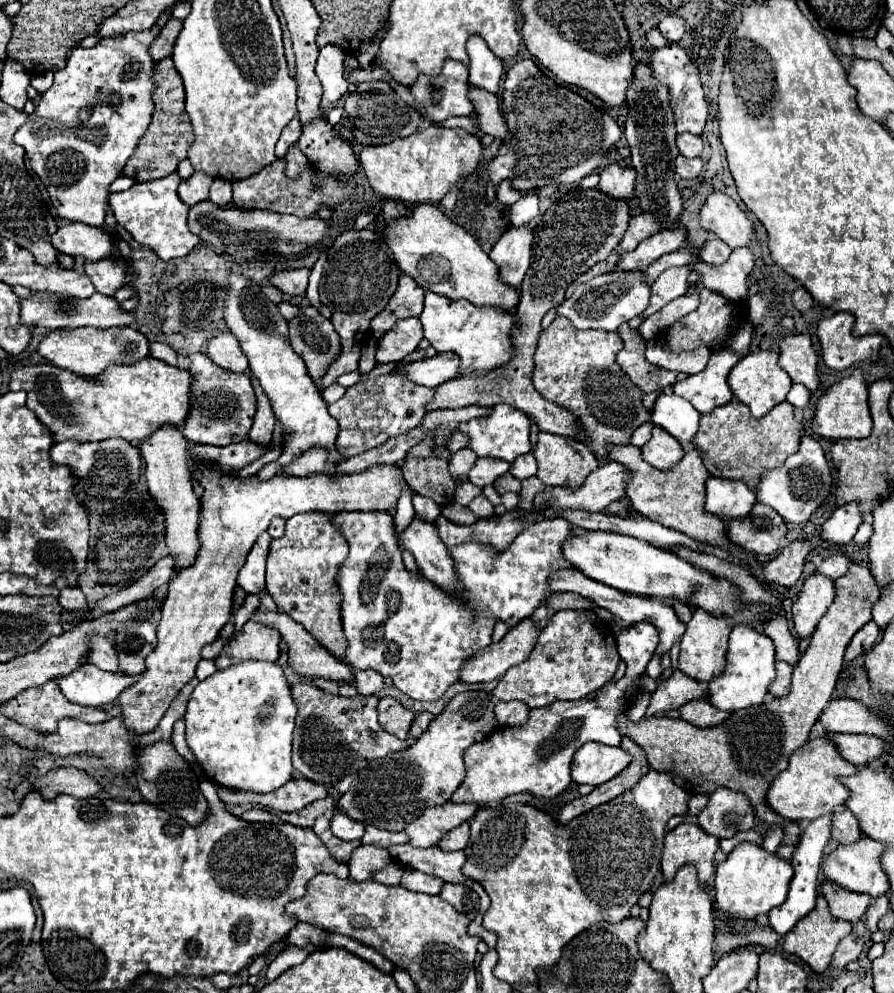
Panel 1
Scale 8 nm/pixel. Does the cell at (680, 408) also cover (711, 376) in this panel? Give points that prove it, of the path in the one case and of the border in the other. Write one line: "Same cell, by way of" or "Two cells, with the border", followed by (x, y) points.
Two cells, with the border (670, 389), (676, 395), (687, 399), (694, 406), (694, 409), (701, 414)

